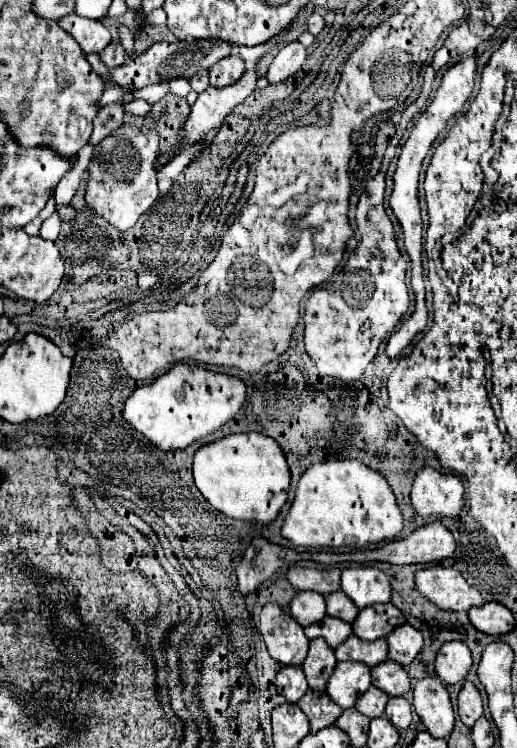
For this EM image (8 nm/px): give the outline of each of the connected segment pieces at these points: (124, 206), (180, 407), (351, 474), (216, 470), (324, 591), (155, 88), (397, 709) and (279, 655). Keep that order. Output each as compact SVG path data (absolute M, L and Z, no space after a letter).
M120 126L110 136L106 136L94 158L90 160L88 186L86 186L86 206L98 216L108 220L120 232L134 228L138 218L156 202L156 170L154 160L158 156L158 134L154 130L140 132L134 126Z
M176 364L152 384L132 392L124 406L124 418L154 446L162 450L178 450L220 430L238 414L244 400L246 384L242 378L212 372L200 366Z
M336 460L312 464L304 472L284 520L282 536L294 546L306 548L366 546L396 538L402 526L402 512L386 478L360 460Z
M258 432L232 434L200 446L194 456L194 482L202 496L222 514L270 524L288 500L290 468L280 444Z
M294 566L288 572L288 580L298 590L312 590L312 592L318 592L322 596L328 596L328 594L340 590L340 586L342 586L338 568L320 570L320 568Z
M153 84L133 92L135 99L143 99L150 104L156 103L168 93L169 89L160 84Z
M398 696L398 698L390 698L386 704L386 718L398 728L398 730L406 730L412 722L412 708L408 704L406 698Z
M270 602L262 608L258 630L266 642L270 656L282 666L302 666L308 656L310 640L304 628L278 604Z

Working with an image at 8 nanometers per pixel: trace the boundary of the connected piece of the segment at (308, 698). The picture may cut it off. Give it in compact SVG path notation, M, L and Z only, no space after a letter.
M308 690L300 698L298 706L310 720L310 732L318 732L322 728L332 726L338 720L338 716L342 714L342 708L338 704L334 704L326 692L316 696L312 690Z

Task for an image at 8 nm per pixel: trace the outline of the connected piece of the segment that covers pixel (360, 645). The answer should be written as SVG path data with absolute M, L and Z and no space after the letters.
M352 634L334 652L336 660L356 660L368 666L376 666L388 658L388 642L386 640L366 642Z

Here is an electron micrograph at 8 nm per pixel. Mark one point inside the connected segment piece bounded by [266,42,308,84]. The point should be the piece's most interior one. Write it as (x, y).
(288, 61)

